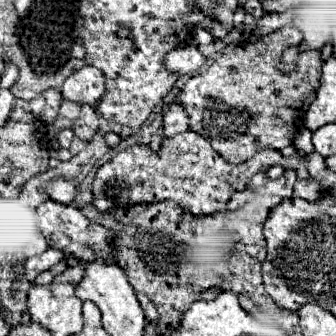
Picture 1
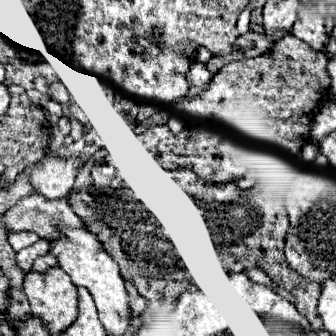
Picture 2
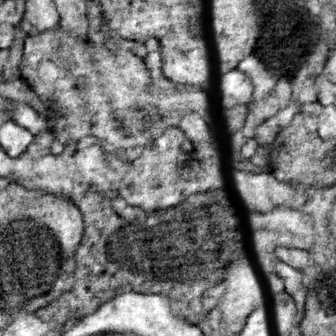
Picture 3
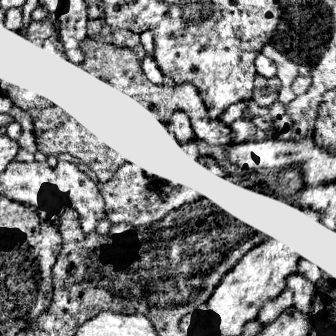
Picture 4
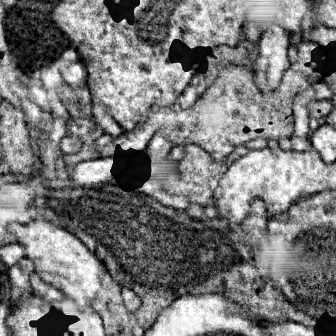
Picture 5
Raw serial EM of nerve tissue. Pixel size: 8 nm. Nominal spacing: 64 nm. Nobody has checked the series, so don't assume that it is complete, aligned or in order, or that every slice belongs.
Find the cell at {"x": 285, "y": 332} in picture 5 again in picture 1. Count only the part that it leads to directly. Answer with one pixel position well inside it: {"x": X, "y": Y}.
{"x": 323, "y": 333}

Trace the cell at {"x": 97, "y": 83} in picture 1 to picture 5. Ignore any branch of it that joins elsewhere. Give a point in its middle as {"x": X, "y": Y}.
{"x": 72, "y": 73}

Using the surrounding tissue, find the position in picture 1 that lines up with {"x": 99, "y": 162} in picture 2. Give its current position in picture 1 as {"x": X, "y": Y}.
{"x": 105, "y": 170}

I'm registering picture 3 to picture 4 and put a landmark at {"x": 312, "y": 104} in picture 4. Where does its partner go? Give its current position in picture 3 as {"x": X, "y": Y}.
{"x": 281, "y": 130}

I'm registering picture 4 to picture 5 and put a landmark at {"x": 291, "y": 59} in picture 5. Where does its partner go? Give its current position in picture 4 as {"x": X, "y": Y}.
{"x": 57, "y": 40}

